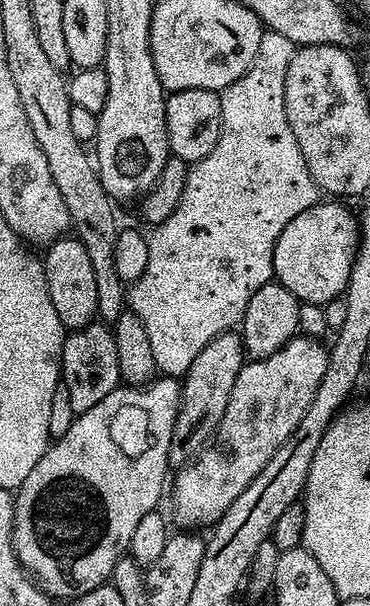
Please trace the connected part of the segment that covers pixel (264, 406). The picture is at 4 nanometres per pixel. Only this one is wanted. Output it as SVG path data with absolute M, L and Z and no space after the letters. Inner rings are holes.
M298 334L289 340L275 354L271 354L262 360L250 359L239 370L239 378L235 378L235 386L231 386L231 398L227 402L227 410L223 410L223 418L221 419L221 428L237 428L237 449L232 452L231 449L225 448L222 452L206 451L200 458L184 465L180 469L181 472L177 477L174 475L171 480L171 492L173 488L173 516L178 520L180 527L185 530L201 530L201 527L212 526L217 523L217 519L224 514L231 502L235 502L235 498L239 498L239 494L243 494L243 490L247 490L247 486L251 486L251 482L259 474L259 470L263 470L263 466L267 466L267 462L275 454L275 450L279 450L279 446L283 446L283 442L287 442L287 438L291 438L291 434L295 430L295 426L299 426L299 422L303 422L303 414L307 414L307 406L311 406L311 398L315 398L315 392L319 390L319 384L323 382L323 374L327 374L327 362L329 361L329 353L326 345L321 345L322 341L317 338L310 338L304 334Z

